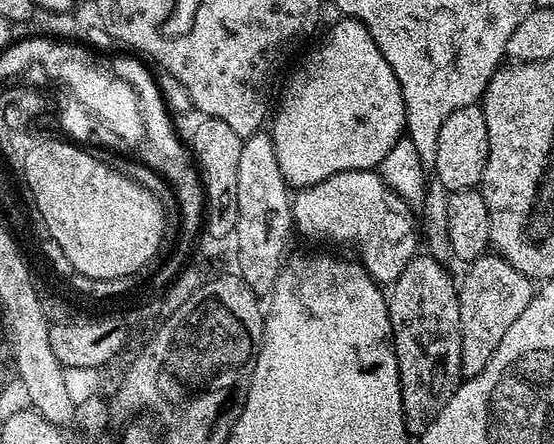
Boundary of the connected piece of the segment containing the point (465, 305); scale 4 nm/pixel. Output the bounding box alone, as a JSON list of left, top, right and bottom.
[458,251,536,378]

